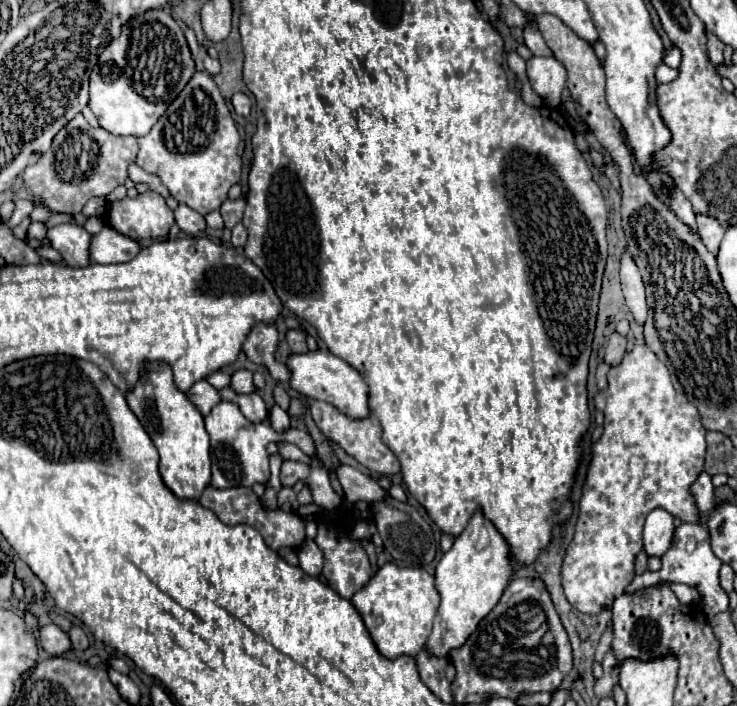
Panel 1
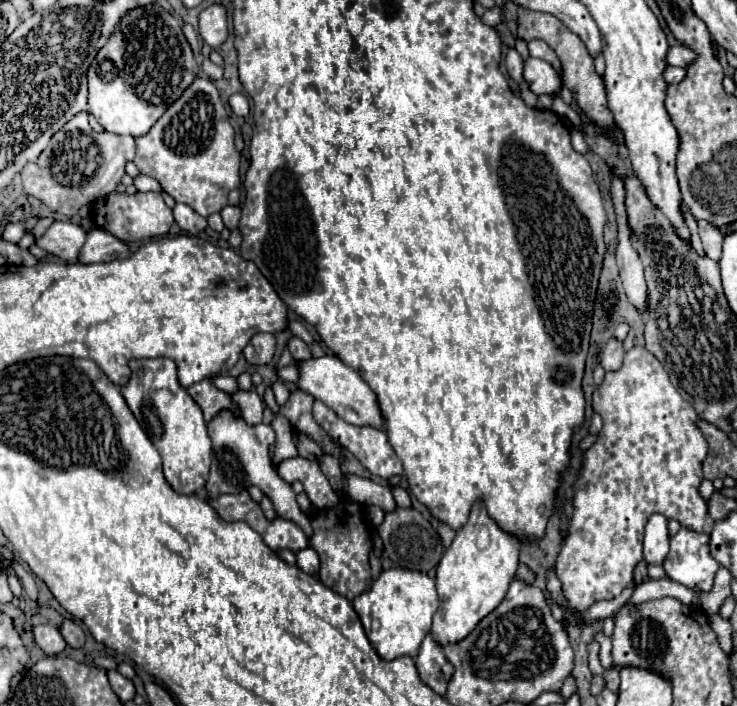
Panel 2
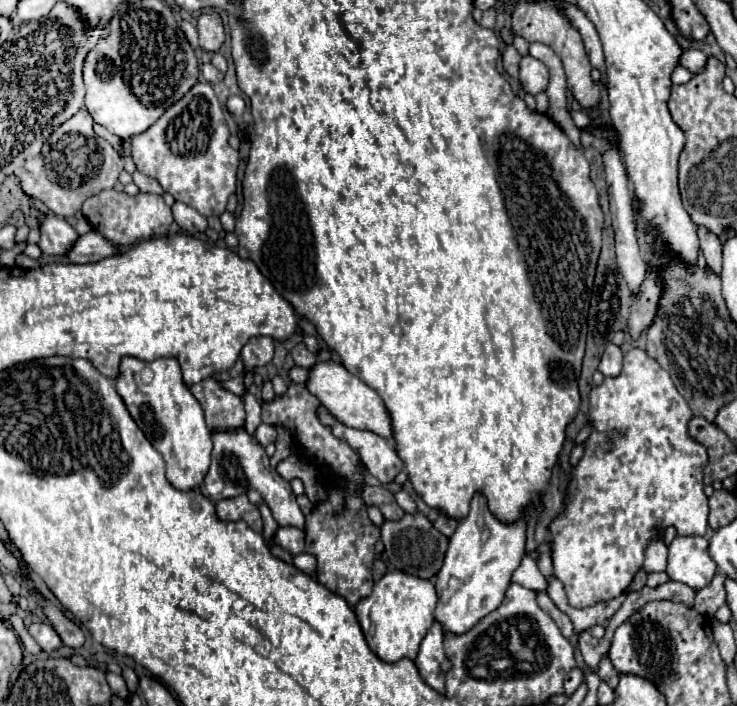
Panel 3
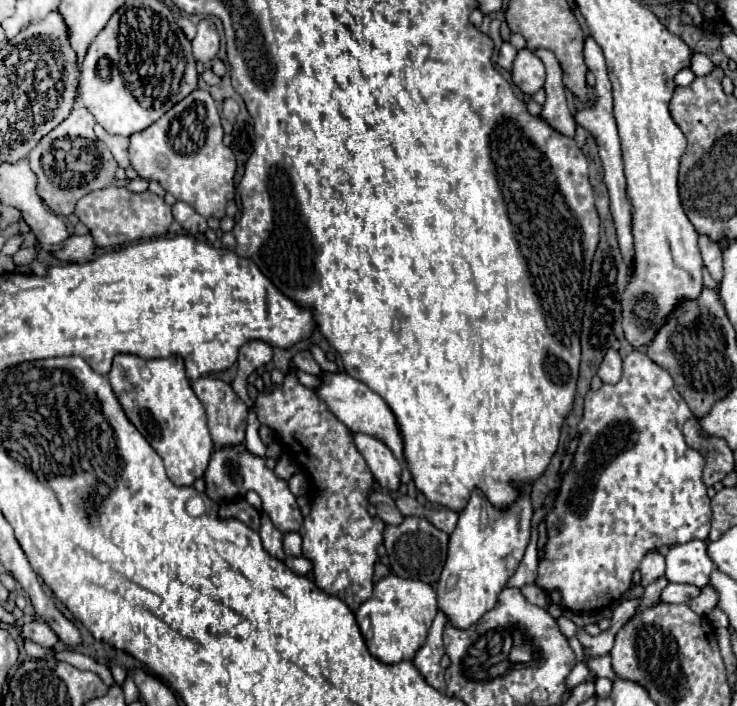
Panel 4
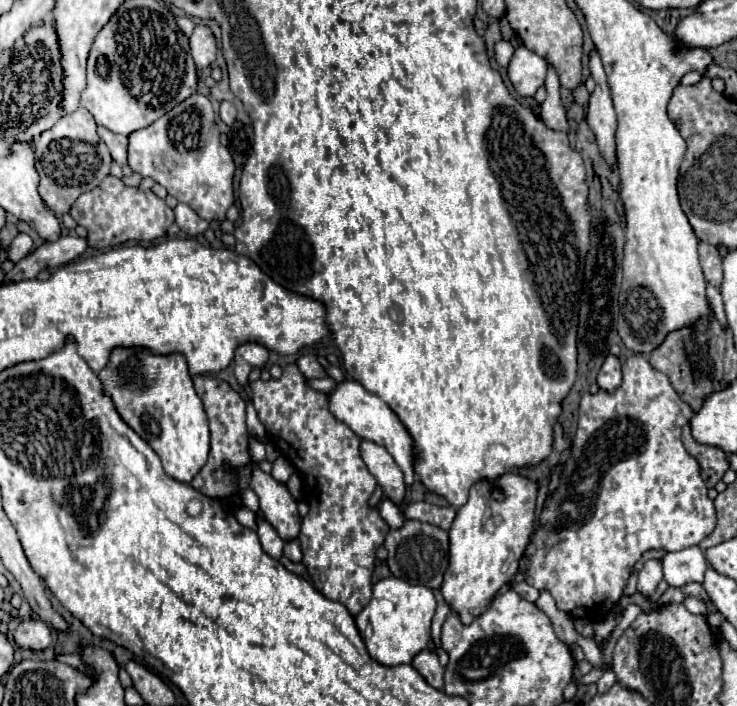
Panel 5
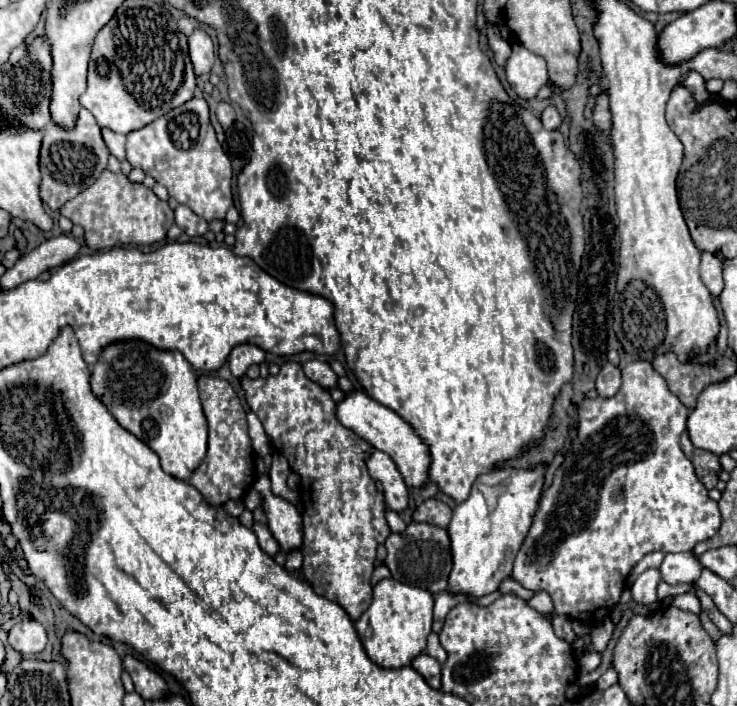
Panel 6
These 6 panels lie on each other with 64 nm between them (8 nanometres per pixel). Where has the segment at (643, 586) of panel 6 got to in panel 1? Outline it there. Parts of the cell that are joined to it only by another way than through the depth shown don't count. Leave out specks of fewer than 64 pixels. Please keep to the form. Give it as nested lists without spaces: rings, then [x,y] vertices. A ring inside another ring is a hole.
[[[656,508],[648,514],[644,526],[644,552],[648,556],[662,558],[664,552],[670,548],[672,532],[674,532],[672,520],[674,518],[662,508]]]

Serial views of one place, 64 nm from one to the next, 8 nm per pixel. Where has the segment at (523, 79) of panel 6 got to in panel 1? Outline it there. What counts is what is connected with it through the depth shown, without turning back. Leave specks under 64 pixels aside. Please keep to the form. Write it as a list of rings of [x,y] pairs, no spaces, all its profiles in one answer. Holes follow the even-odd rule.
[[[532,56],[526,62],[526,74],[534,92],[550,106],[560,104],[560,94],[566,84],[566,68],[556,58]]]

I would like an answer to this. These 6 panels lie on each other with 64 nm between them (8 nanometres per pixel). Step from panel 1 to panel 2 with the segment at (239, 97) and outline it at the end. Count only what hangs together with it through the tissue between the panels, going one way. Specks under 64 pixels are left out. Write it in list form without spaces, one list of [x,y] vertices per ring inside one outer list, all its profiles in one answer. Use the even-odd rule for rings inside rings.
[[[232,94],[228,104],[230,104],[230,108],[236,116],[246,116],[248,114],[248,100],[246,100],[244,94]]]

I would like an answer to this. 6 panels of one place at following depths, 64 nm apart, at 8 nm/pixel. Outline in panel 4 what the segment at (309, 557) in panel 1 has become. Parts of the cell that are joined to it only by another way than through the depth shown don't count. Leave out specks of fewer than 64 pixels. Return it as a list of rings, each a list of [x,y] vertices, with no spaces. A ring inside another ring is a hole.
[[[302,556],[300,558],[286,558],[284,564],[288,564],[288,568],[292,568],[292,572],[302,574],[302,576],[310,574],[310,570],[312,570],[312,564],[306,558],[302,558]]]

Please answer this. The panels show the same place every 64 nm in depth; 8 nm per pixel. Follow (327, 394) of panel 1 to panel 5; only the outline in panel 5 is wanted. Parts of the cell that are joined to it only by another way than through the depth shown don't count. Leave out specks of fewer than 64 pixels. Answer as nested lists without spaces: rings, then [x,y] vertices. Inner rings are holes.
[[[344,380],[342,384],[338,384],[336,392],[330,394],[330,412],[336,416],[336,420],[340,420],[348,428],[352,428],[352,432],[356,432],[360,438],[384,446],[392,454],[392,458],[396,460],[400,470],[404,472],[406,484],[412,484],[416,480],[414,440],[408,434],[406,426],[400,422],[400,418],[390,410],[390,406],[386,402],[382,402],[378,396],[370,394],[362,384],[354,382],[354,380]]]

